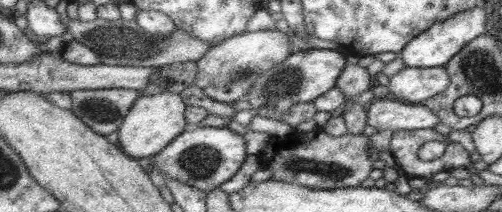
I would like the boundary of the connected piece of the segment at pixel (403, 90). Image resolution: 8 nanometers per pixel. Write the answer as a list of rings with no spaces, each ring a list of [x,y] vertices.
[[[406,66],[391,76],[387,97],[409,103],[423,103],[449,86],[444,66],[415,68]]]

